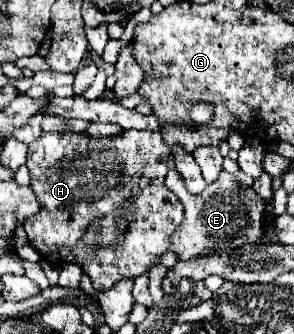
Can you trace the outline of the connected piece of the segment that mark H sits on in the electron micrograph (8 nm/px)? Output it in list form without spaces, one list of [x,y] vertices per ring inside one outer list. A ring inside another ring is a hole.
[[[126,130],[108,138],[92,138],[86,132],[44,134],[30,146],[26,160],[32,176],[30,188],[40,204],[40,210],[24,220],[30,244],[52,264],[80,264],[90,274],[96,290],[108,290],[122,278],[142,274],[152,266],[156,254],[170,250],[170,238],[184,220],[182,202],[164,186],[168,154],[170,150],[160,134],[148,130]],[[122,206],[134,214],[124,240],[110,248],[88,246],[84,234],[92,218],[104,214],[106,208]],[[84,212],[88,212],[88,220]]]

